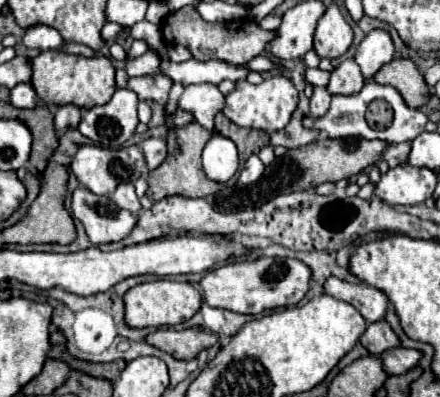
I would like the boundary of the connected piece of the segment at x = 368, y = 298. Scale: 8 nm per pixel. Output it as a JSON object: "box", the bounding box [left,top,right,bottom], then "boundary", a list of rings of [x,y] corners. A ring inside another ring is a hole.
{"box":[324,277,390,323],"boundary":[[[328,277],[324,283],[324,293],[342,299],[350,305],[354,305],[362,317],[366,319],[366,323],[376,323],[382,321],[388,313],[390,307],[390,299],[386,297],[384,291],[372,287],[372,285],[352,285],[348,281],[340,281],[336,277]]]}

